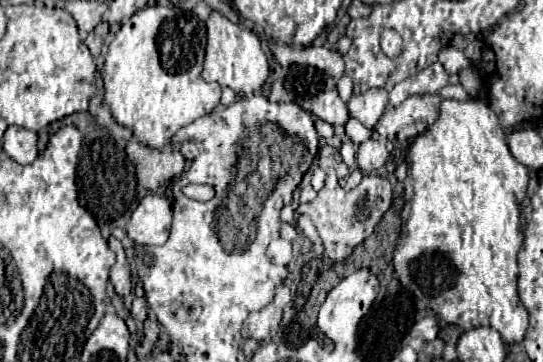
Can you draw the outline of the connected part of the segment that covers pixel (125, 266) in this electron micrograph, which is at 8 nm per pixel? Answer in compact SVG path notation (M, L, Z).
M109 236L109 246L111 250L115 250L117 254L117 260L111 268L111 282L115 286L115 292L119 296L127 296L133 292L133 284L131 284L131 266L125 258L125 252L123 252L123 246L121 242L115 238L115 236Z

